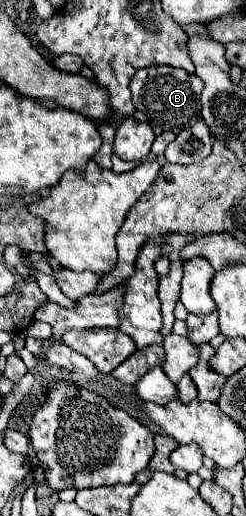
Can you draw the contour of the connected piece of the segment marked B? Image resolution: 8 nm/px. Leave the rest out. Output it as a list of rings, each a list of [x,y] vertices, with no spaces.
[[[157,65],[157,67],[145,67],[139,69],[131,83],[131,101],[133,105],[149,117],[153,125],[159,125],[163,131],[185,131],[189,129],[189,121],[199,117],[199,97],[203,91],[203,81],[197,75],[189,75],[183,69]]]

